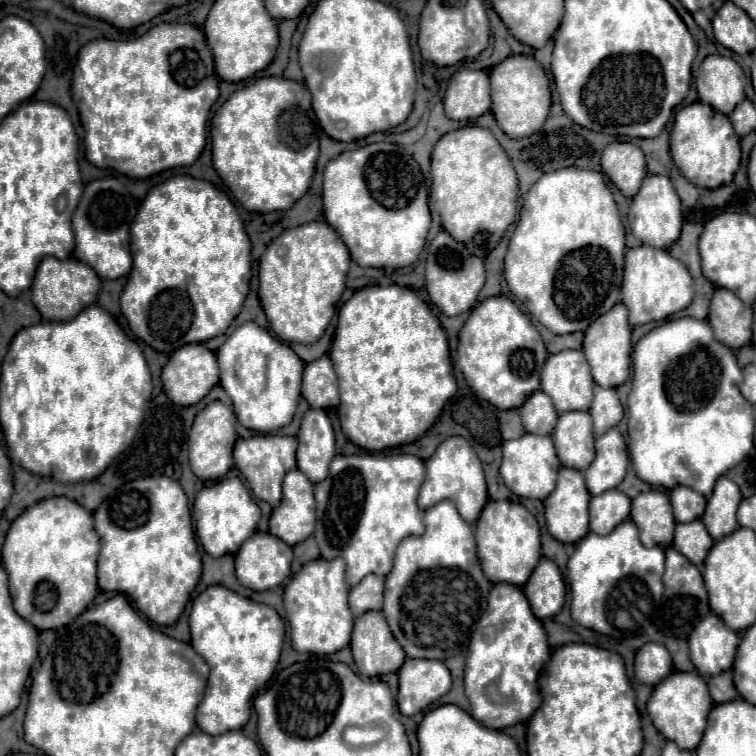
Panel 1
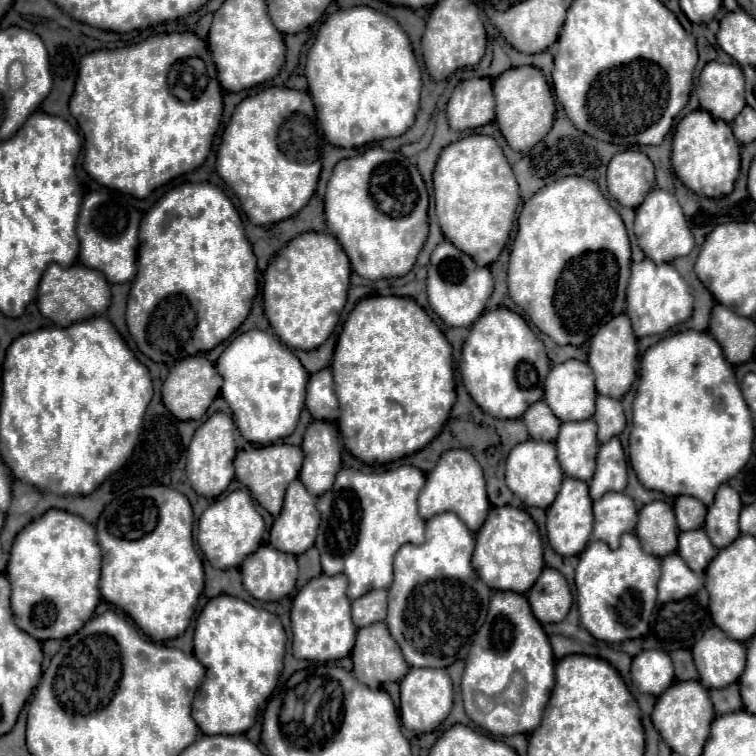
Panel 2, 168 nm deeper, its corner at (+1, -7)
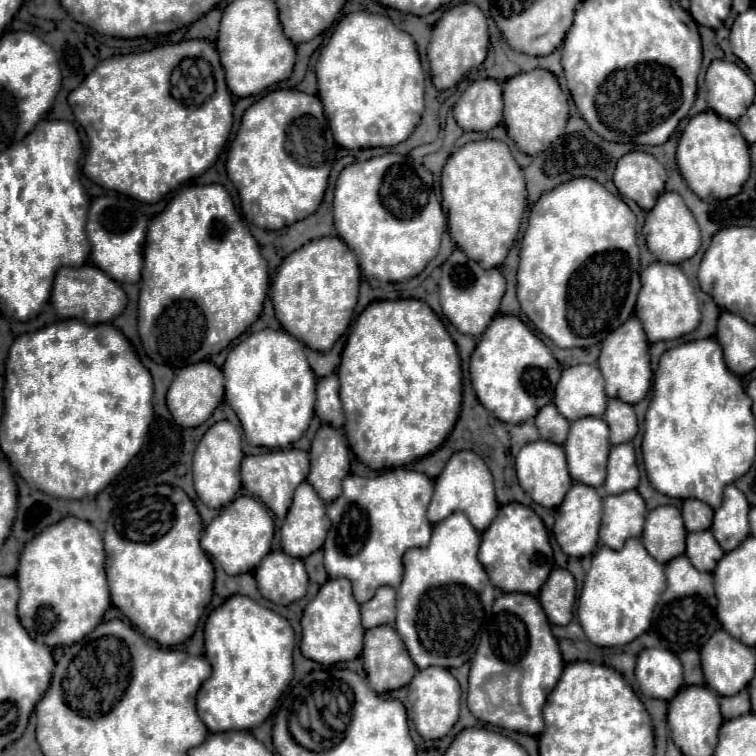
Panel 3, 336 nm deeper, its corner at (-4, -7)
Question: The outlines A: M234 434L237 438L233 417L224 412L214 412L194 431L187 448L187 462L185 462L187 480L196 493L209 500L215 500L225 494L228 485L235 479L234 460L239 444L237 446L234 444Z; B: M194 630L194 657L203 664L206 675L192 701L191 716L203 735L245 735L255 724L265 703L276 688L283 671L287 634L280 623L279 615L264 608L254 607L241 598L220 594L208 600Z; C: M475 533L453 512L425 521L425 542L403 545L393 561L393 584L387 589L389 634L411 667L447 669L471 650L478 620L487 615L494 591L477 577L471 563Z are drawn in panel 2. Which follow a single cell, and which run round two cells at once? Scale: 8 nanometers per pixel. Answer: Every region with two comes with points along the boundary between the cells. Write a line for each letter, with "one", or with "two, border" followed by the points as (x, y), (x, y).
A: one
B: one
C: one

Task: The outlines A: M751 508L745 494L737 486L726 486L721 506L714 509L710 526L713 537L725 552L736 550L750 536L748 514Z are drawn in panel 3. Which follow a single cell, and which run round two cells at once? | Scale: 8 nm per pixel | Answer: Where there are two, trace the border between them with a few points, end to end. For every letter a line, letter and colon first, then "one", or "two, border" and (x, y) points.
A: one

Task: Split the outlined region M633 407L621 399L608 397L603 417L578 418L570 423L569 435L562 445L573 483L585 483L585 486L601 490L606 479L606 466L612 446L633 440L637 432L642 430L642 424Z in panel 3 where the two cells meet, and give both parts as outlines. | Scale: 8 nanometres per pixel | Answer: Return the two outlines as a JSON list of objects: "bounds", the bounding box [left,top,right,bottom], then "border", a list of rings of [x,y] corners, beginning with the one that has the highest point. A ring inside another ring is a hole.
[{"bounds":[602,397,642,446],"border":[[[608,397],[602,419],[609,426],[612,446],[633,440],[637,432],[642,430],[642,424],[633,407],[621,399]]]},{"bounds":[562,417,612,490],"border":[[[602,417],[578,418],[570,423],[569,435],[562,445],[573,483],[585,483],[585,486],[601,490],[606,479],[606,466],[612,448],[609,438],[609,426]]]}]

